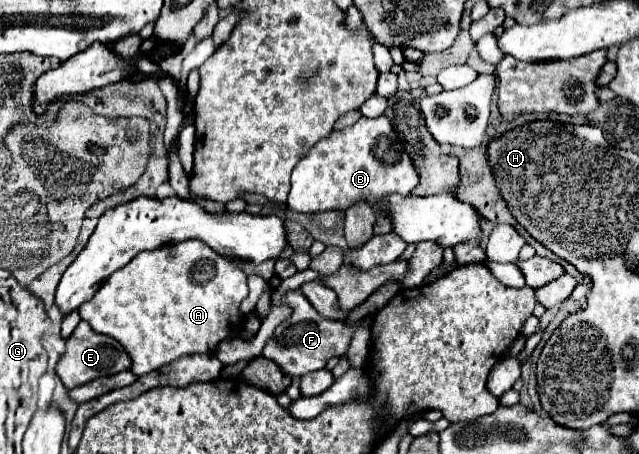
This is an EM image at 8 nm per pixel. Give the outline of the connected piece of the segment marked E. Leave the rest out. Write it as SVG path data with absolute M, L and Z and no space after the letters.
M84 320L66 340L66 352L56 364L56 374L68 390L102 376L112 376L122 370L128 370L128 356L124 356L124 348L120 348L116 340L108 340L108 336L96 336L96 332L92 332L88 324L84 324Z

